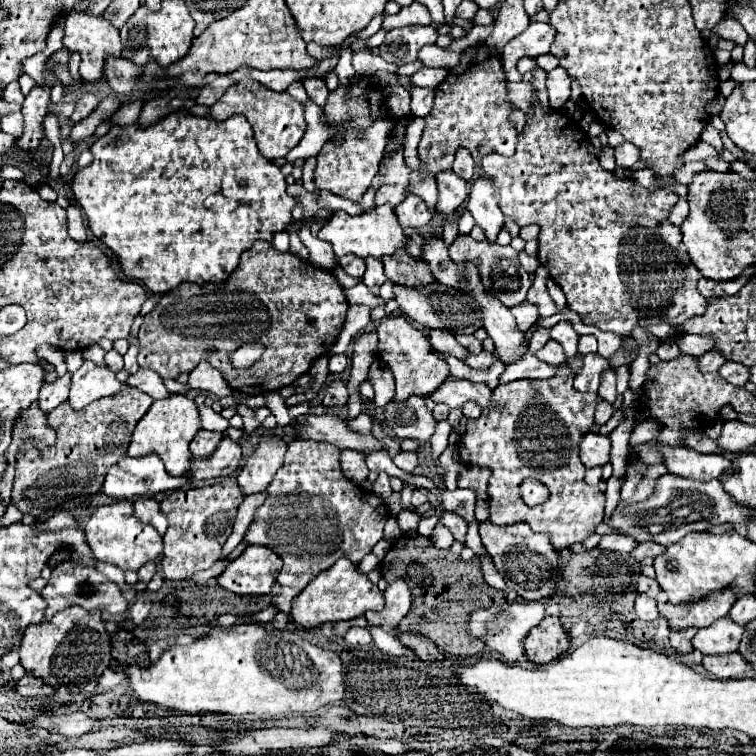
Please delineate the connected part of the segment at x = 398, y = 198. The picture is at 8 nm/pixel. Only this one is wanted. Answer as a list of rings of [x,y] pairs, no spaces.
[[[403,150],[397,152],[389,162],[383,160],[379,170],[383,172],[385,184],[375,194],[375,204],[397,206],[407,196],[407,186],[409,186],[409,176],[411,176],[411,170],[403,162]]]

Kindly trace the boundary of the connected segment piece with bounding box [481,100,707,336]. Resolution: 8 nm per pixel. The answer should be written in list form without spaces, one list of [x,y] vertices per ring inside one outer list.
[[[533,100],[533,110],[525,130],[519,134],[515,156],[507,158],[493,152],[483,158],[481,172],[493,180],[501,212],[517,226],[539,224],[543,228],[537,258],[559,284],[569,308],[581,316],[583,324],[619,336],[631,336],[635,326],[645,328],[659,322],[683,324],[687,318],[703,314],[707,300],[697,290],[701,274],[691,258],[687,258],[687,248],[681,240],[683,232],[667,220],[679,196],[667,188],[641,188],[629,178],[617,180],[611,172],[601,168],[597,158],[589,156],[587,138],[581,126],[563,110],[543,114],[539,102]]]

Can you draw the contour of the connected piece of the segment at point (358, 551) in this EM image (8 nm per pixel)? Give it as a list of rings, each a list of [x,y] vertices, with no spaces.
[[[301,438],[287,446],[285,464],[271,480],[267,500],[255,512],[243,542],[273,550],[283,560],[277,582],[303,590],[319,572],[329,570],[343,556],[359,564],[383,538],[387,518],[389,512],[381,498],[369,496],[359,484],[345,478],[337,446]]]

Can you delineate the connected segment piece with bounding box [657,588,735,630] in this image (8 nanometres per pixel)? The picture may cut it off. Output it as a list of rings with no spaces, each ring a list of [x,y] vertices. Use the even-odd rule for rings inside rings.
[[[727,588],[711,598],[697,602],[695,606],[675,606],[671,602],[659,602],[657,610],[663,616],[671,630],[687,630],[687,628],[705,628],[715,620],[723,618],[735,602],[735,594]]]

